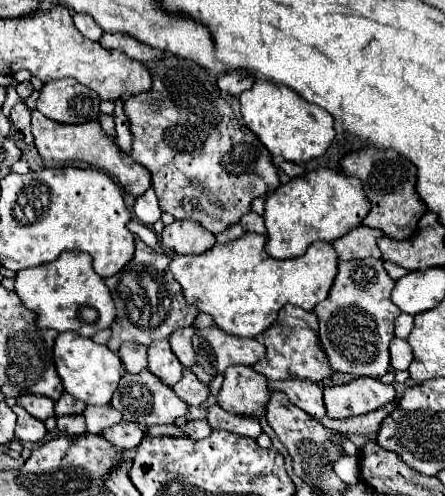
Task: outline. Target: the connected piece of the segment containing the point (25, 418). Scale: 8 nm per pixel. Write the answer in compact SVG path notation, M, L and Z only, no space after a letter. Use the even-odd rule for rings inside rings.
M13 406L13 412L17 414L17 426L15 426L15 436L19 442L41 442L47 434L45 426L41 420L35 420L29 416L21 406Z

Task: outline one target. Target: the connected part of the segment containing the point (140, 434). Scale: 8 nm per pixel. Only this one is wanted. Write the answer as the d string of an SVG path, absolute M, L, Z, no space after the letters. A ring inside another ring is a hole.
M119 422L113 428L107 428L103 436L109 442L115 442L115 446L123 450L133 450L139 446L139 442L145 438L145 428L135 422Z

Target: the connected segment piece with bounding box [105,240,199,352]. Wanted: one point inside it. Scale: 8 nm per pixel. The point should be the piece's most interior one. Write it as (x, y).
(150, 305)

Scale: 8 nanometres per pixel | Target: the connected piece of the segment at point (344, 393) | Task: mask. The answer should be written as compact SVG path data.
M355 378L343 386L325 388L325 406L329 418L351 418L375 412L395 400L395 388L375 378Z

